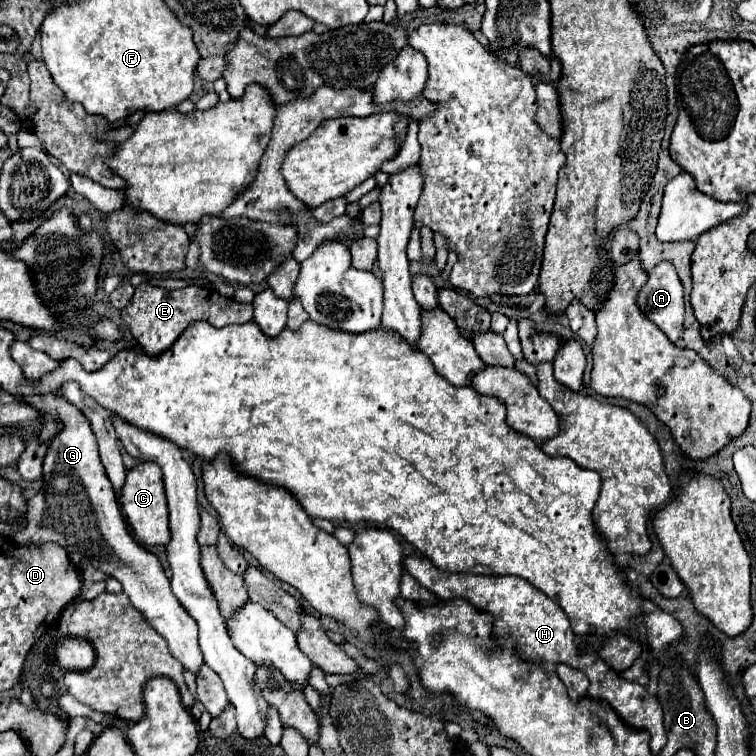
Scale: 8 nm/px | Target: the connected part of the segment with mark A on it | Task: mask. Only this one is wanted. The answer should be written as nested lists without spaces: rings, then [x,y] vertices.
[[[660,262],[648,274],[648,282],[640,288],[636,304],[672,342],[680,340],[682,330],[684,330],[684,326],[682,326],[684,324],[684,292],[682,292],[682,282],[680,282],[676,270],[672,268],[672,264]]]

